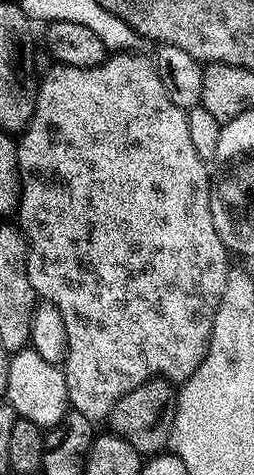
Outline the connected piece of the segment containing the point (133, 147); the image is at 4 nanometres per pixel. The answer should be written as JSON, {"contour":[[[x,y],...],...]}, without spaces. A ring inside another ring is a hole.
{"contour":[[[119,52],[110,55],[99,66],[91,66],[90,68],[54,63],[53,68],[44,72],[40,77],[37,89],[37,105],[28,128],[20,133],[17,153],[19,154],[19,174],[21,175],[21,207],[17,210],[16,219],[19,221],[21,231],[25,234],[26,242],[29,244],[27,278],[31,278],[31,286],[37,291],[38,297],[46,304],[53,304],[55,310],[59,310],[59,314],[63,314],[63,326],[67,326],[67,344],[69,346],[63,371],[72,411],[83,414],[83,418],[88,420],[100,422],[100,420],[104,421],[108,417],[109,411],[113,409],[115,402],[119,402],[119,398],[123,398],[123,394],[131,394],[131,390],[135,390],[135,386],[143,386],[148,380],[160,378],[169,381],[174,386],[184,384],[185,381],[191,378],[191,374],[195,374],[195,370],[209,352],[209,339],[213,333],[215,310],[219,310],[219,298],[223,298],[223,290],[227,286],[227,278],[231,267],[231,261],[229,261],[231,253],[219,238],[219,230],[215,230],[215,222],[211,218],[211,198],[209,197],[210,169],[207,167],[206,161],[199,158],[195,145],[191,143],[191,130],[189,129],[189,117],[186,109],[175,106],[175,102],[171,102],[171,98],[167,98],[167,90],[163,90],[163,82],[159,82],[156,63],[150,57],[139,56],[135,52]]]}

